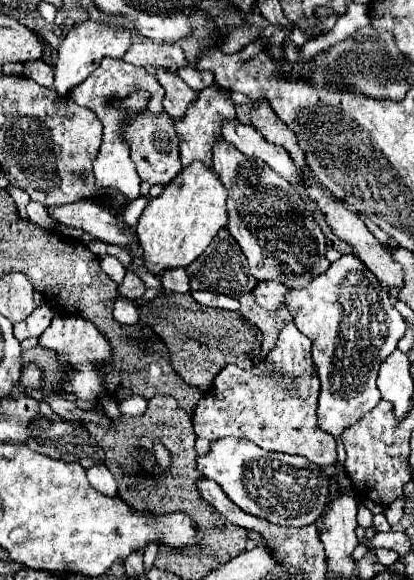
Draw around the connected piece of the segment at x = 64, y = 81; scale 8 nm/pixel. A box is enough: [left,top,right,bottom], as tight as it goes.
[53,20,131,96]

